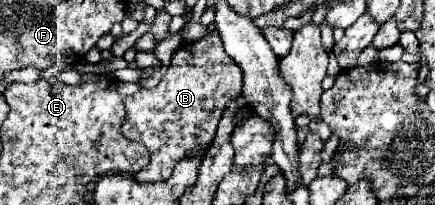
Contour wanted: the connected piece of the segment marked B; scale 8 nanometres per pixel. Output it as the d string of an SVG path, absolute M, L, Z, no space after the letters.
M218 31L190 43L174 52L166 75L154 89L140 89L126 97L128 119L122 125L126 139L140 141L150 151L150 165L138 171L138 181L164 181L172 175L178 161L204 155L216 135L220 115L228 99L234 99L242 89L242 69L226 55Z

